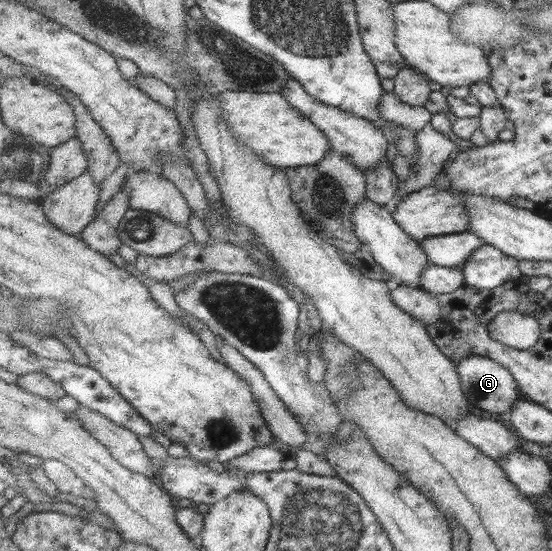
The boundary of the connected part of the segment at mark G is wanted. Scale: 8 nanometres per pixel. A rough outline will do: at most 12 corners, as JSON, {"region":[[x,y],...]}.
{"region":[[471,356],[456,366],[467,399],[507,418],[523,396],[511,371]]}

